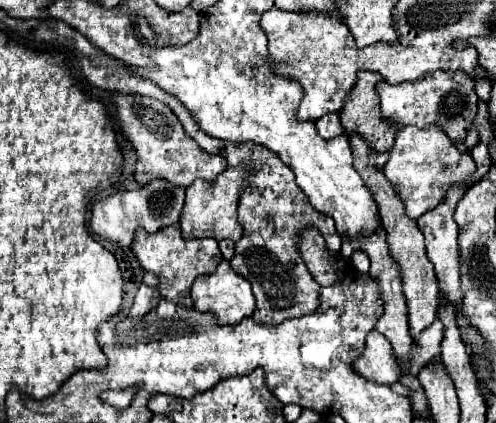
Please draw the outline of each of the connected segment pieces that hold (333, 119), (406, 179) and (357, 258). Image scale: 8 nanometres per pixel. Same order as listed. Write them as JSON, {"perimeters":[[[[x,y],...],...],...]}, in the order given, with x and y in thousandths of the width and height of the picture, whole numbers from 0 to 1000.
{"perimeters":[[[[659,270],[659,274],[643,279],[643,284],[635,284],[635,303],[639,303],[639,317],[647,326],[675,326],[675,322],[692,317],[683,270]]],[[[813,298],[796,322],[796,340],[772,397],[776,421],[792,435],[796,454],[817,482],[817,506],[833,520],[841,520],[861,496],[877,492],[917,430],[942,426],[954,407],[958,407],[958,383],[950,364],[921,355],[921,345],[905,331],[905,322],[893,317],[889,303],[881,298],[865,303]]],[[[716,591],[712,605],[708,605],[708,615],[712,615],[712,629],[716,629],[728,648],[740,648],[740,643],[744,643],[744,610],[740,610],[740,600],[736,600],[732,591]]]]}

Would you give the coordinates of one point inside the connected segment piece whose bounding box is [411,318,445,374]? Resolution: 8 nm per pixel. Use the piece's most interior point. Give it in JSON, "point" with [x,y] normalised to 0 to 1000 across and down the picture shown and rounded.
{"point":[865,813]}

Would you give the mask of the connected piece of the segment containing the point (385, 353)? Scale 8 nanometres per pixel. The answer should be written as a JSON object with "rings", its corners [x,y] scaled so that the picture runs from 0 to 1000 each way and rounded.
{"rings":[[[748,780],[736,804],[732,832],[712,851],[712,870],[724,889],[760,908],[788,913],[804,894],[804,861],[796,856],[788,813],[760,780]]]}

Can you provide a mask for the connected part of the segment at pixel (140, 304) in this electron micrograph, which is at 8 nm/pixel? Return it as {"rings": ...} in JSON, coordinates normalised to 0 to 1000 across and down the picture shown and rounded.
{"rings":[[[284,671],[256,752],[288,752],[304,728],[313,728],[313,719],[321,719],[321,709],[325,709],[325,700],[321,700],[317,681],[300,681],[300,676]]]}

